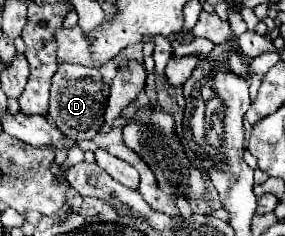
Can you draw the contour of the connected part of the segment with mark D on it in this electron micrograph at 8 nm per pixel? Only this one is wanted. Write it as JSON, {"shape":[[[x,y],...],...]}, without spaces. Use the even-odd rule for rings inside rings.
{"shape":[[[60,65],[52,77],[50,89],[50,119],[72,141],[92,139],[104,123],[104,111],[108,103],[108,85],[102,81],[100,71],[80,65]]]}

